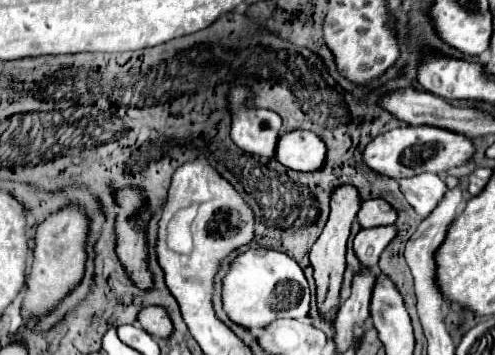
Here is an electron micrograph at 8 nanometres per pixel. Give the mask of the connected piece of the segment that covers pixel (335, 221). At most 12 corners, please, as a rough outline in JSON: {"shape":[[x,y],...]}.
{"shape":[[351,184],[331,192],[329,220],[309,254],[317,304],[339,304],[345,246],[361,196]]}

